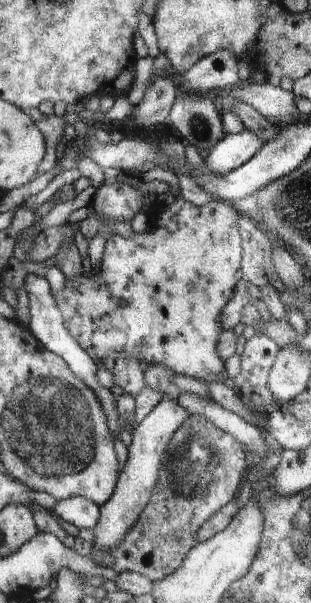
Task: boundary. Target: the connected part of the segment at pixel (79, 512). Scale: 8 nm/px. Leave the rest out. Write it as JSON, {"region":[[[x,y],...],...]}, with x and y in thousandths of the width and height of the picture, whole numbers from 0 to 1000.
{"region":[[[270,823],[199,829],[170,847],[186,859],[241,871],[251,877],[299,881],[318,874],[328,854],[325,841],[302,829]]]}

